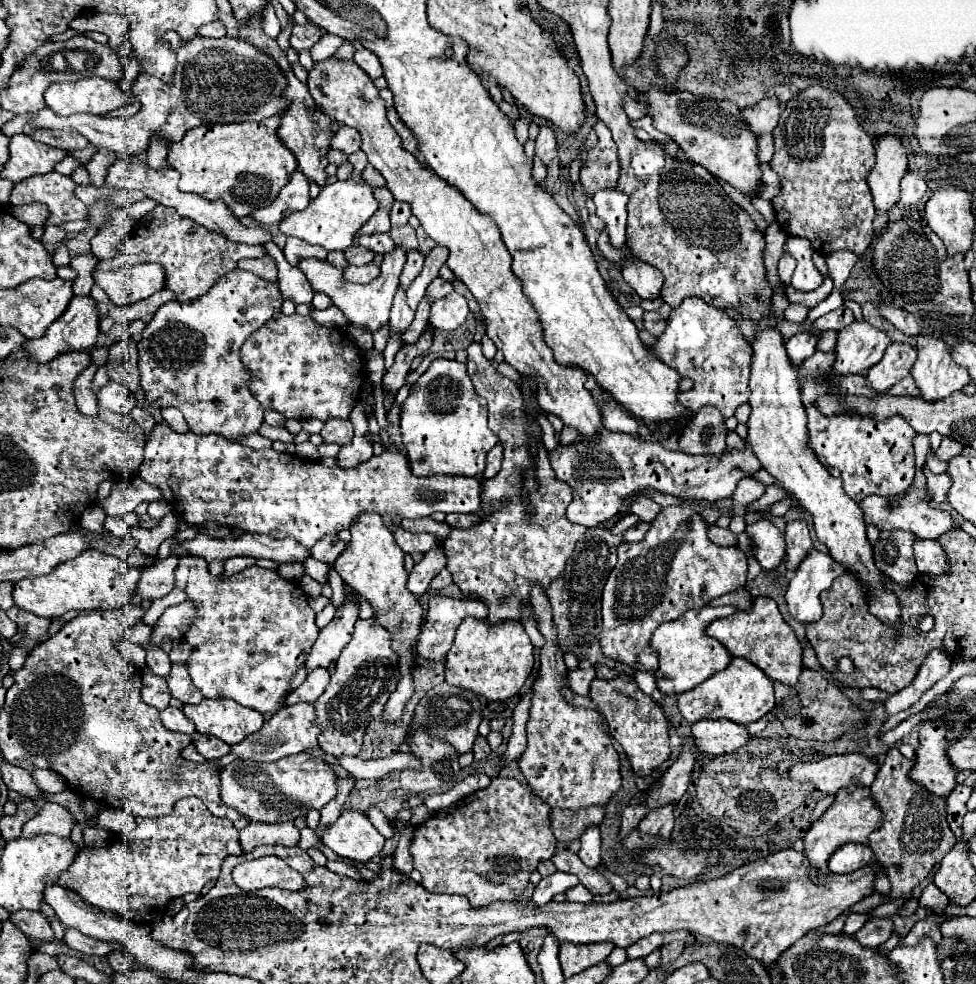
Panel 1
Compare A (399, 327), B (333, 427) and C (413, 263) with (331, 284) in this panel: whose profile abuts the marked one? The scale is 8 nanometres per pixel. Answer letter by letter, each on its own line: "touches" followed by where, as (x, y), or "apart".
A: touches (391, 305)
B: apart
C: touches (402, 270)

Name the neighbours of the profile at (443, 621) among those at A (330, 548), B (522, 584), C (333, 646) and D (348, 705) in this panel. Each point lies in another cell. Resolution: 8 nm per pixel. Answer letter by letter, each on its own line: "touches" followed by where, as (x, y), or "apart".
A: apart
B: touches (482, 603)
C: apart
D: apart

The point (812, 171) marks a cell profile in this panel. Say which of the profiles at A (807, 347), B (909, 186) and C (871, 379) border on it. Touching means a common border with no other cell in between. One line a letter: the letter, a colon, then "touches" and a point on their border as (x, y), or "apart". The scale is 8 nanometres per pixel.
A: apart
B: apart
C: apart

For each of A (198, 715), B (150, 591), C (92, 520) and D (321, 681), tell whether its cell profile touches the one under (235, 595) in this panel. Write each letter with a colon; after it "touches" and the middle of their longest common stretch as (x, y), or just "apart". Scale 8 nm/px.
A: touches (237, 702)
B: touches (174, 574)
C: apart
D: touches (286, 696)

